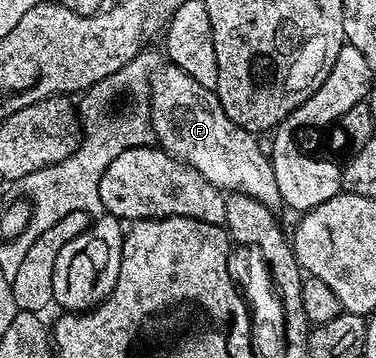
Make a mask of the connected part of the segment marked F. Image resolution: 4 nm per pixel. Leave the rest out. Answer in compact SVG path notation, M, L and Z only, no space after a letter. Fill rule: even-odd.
M164 65L152 74L149 80L151 91L151 115L149 122L153 139L164 151L182 163L188 163L205 181L209 181L218 191L248 195L273 213L284 206L281 193L277 189L268 152L258 143L250 131L241 129L221 109L221 101L214 91L205 89L189 73L174 65Z

